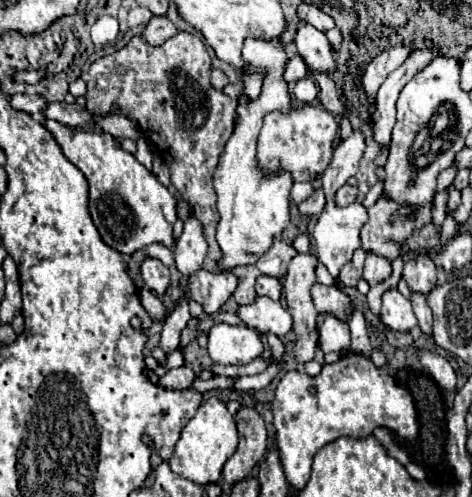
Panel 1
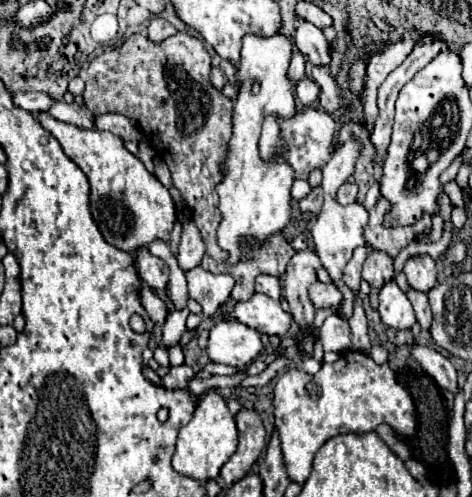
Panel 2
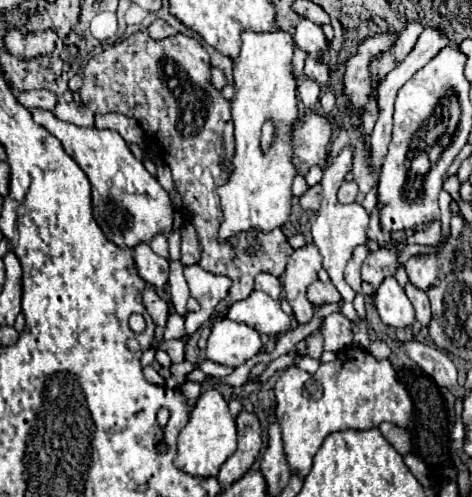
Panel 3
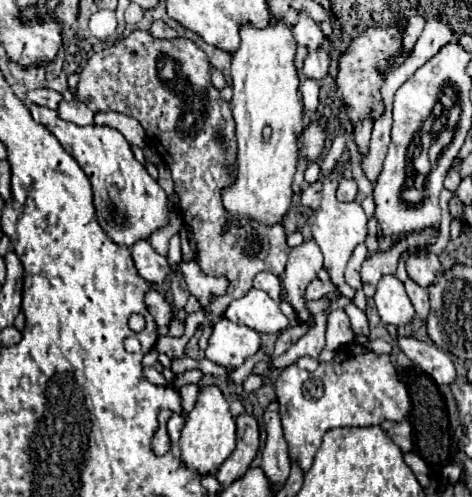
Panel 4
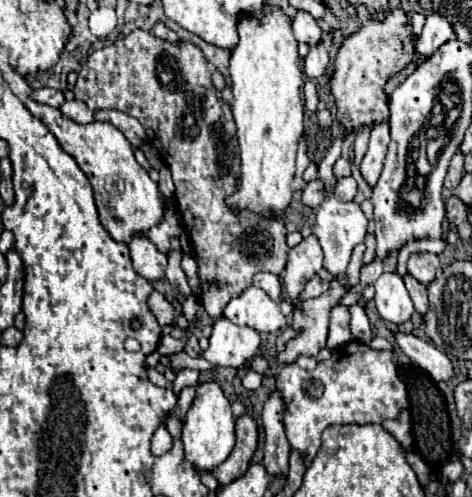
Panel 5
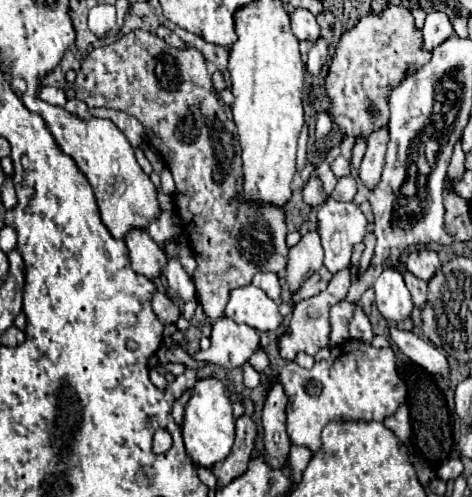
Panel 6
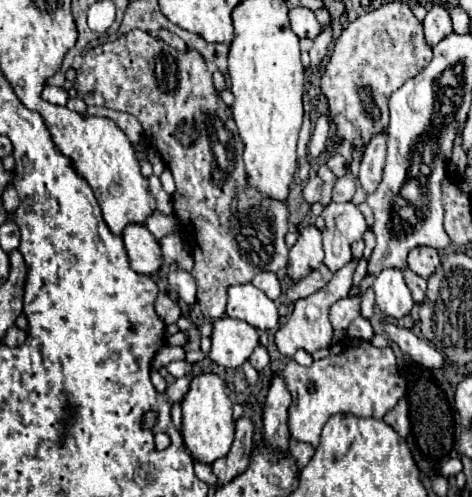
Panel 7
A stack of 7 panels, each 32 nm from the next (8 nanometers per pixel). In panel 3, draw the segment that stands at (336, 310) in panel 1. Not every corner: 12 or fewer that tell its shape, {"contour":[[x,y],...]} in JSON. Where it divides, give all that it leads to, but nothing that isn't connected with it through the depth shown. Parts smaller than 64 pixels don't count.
{"contour":[[332,282],[308,286],[308,300],[316,308],[338,304],[342,296]]}

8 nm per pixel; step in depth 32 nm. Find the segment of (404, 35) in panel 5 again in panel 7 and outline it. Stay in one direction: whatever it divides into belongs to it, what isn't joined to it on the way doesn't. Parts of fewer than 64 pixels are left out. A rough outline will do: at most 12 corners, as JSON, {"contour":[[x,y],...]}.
{"contour":[[404,2],[356,18],[322,76],[338,138],[386,130],[430,60]]}

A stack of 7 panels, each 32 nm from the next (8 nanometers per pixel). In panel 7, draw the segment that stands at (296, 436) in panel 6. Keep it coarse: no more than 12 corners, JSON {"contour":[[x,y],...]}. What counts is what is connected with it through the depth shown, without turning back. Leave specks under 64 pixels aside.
{"contour":[[356,338],[310,368],[290,360],[290,436],[332,416],[382,420],[406,394],[392,348]]}

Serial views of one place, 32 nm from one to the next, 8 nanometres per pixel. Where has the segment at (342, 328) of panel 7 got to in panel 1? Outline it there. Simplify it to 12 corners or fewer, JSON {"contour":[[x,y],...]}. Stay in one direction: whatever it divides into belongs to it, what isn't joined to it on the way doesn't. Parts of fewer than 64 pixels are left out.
{"contour":[[328,316],[320,326],[324,354],[348,346],[348,324]]}

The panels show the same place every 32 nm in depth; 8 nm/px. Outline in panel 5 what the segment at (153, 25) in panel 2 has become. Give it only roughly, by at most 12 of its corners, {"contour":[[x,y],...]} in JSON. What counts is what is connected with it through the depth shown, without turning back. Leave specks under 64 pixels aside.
{"contour":[[164,22],[152,28],[156,38],[178,42],[178,34],[170,30]]}

